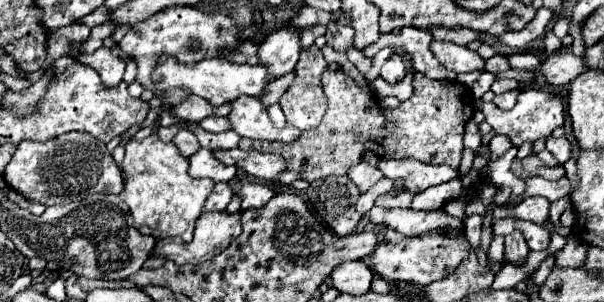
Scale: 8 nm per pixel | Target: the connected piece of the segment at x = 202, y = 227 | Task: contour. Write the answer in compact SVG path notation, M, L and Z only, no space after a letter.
M205 212L197 220L195 236L189 244L175 238L159 240L153 256L173 260L175 264L201 264L225 250L241 234L239 212Z

